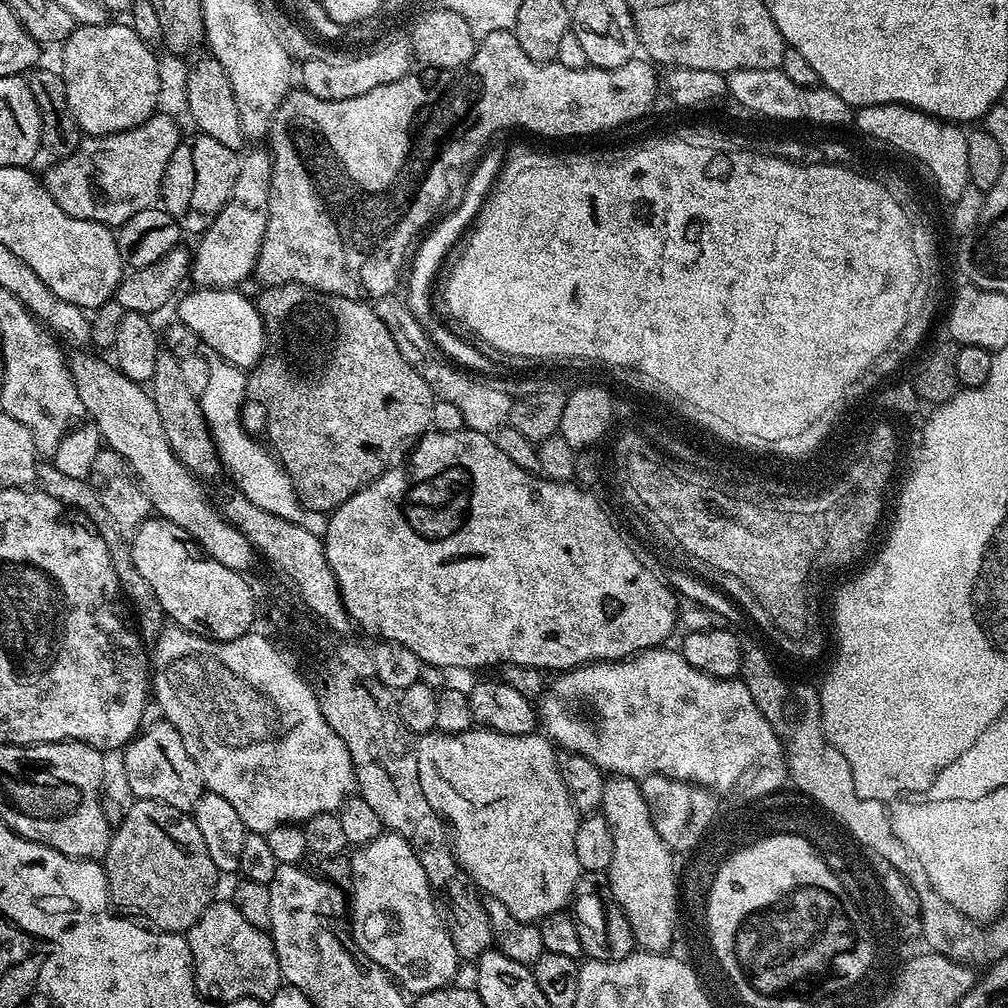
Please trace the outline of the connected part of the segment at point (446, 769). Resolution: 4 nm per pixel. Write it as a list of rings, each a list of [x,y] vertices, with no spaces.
[[[473,726],[467,732],[433,730],[423,733],[415,741],[418,754],[418,782],[422,782],[422,794],[426,794],[426,802],[430,802],[432,809],[444,817],[450,829],[451,847],[456,847],[456,860],[461,864],[459,867],[466,873],[467,879],[480,889],[481,893],[502,902],[502,906],[506,906],[511,916],[521,922],[539,922],[545,916],[567,909],[573,899],[576,883],[580,881],[582,875],[578,854],[574,854],[574,834],[578,823],[578,813],[572,804],[568,788],[564,784],[562,768],[558,760],[556,764],[557,749],[547,735],[536,735],[511,736],[501,732],[492,732],[489,728]]]

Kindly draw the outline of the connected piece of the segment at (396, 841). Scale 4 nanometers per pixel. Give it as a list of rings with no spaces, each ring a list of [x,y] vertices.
[[[391,830],[381,832],[374,842],[357,847],[351,853],[352,882],[350,885],[350,939],[367,959],[373,960],[383,968],[393,981],[405,993],[419,994],[434,992],[449,987],[462,967],[459,953],[449,925],[444,924],[440,912],[436,909],[436,900],[432,897],[432,884],[428,881],[428,872],[420,865],[417,849]]]

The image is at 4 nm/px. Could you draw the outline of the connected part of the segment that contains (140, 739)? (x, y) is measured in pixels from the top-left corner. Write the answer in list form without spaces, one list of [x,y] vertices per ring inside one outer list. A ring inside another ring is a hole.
[[[157,718],[152,725],[150,724],[133,736],[123,749],[122,775],[128,780],[133,797],[141,800],[157,800],[181,810],[191,810],[206,791],[202,774],[190,750],[186,750],[182,734],[174,730],[169,720]]]

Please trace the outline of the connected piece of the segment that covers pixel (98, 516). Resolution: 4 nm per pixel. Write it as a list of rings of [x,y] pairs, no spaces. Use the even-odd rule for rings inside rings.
[[[50,462],[37,463],[35,483],[38,485],[39,491],[50,494],[50,498],[62,502],[69,509],[79,510],[91,521],[96,531],[99,532],[100,537],[106,542],[106,550],[110,550],[110,562],[114,564],[114,574],[118,574],[121,593],[127,599],[128,596],[132,599],[132,604],[136,607],[137,614],[140,615],[138,631],[141,637],[145,641],[155,642],[160,637],[160,629],[166,622],[163,613],[160,611],[160,603],[154,594],[154,590],[150,590],[146,578],[142,578],[142,574],[138,574],[138,566],[134,566],[134,558],[132,557],[129,541],[116,529],[114,522],[110,522],[110,518],[104,513],[104,507],[96,494],[95,487],[87,479],[81,478],[79,475],[62,474],[62,470],[58,470]]]

